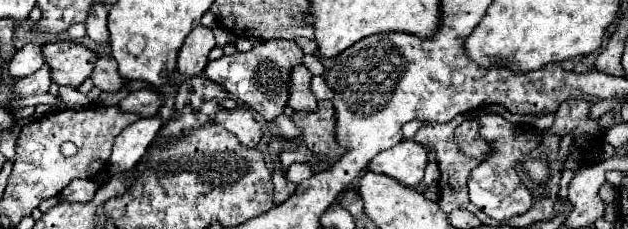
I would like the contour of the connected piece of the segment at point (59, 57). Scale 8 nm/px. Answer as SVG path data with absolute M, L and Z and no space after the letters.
M72 41L48 43L42 47L46 63L54 69L54 83L78 89L92 73L98 55Z

